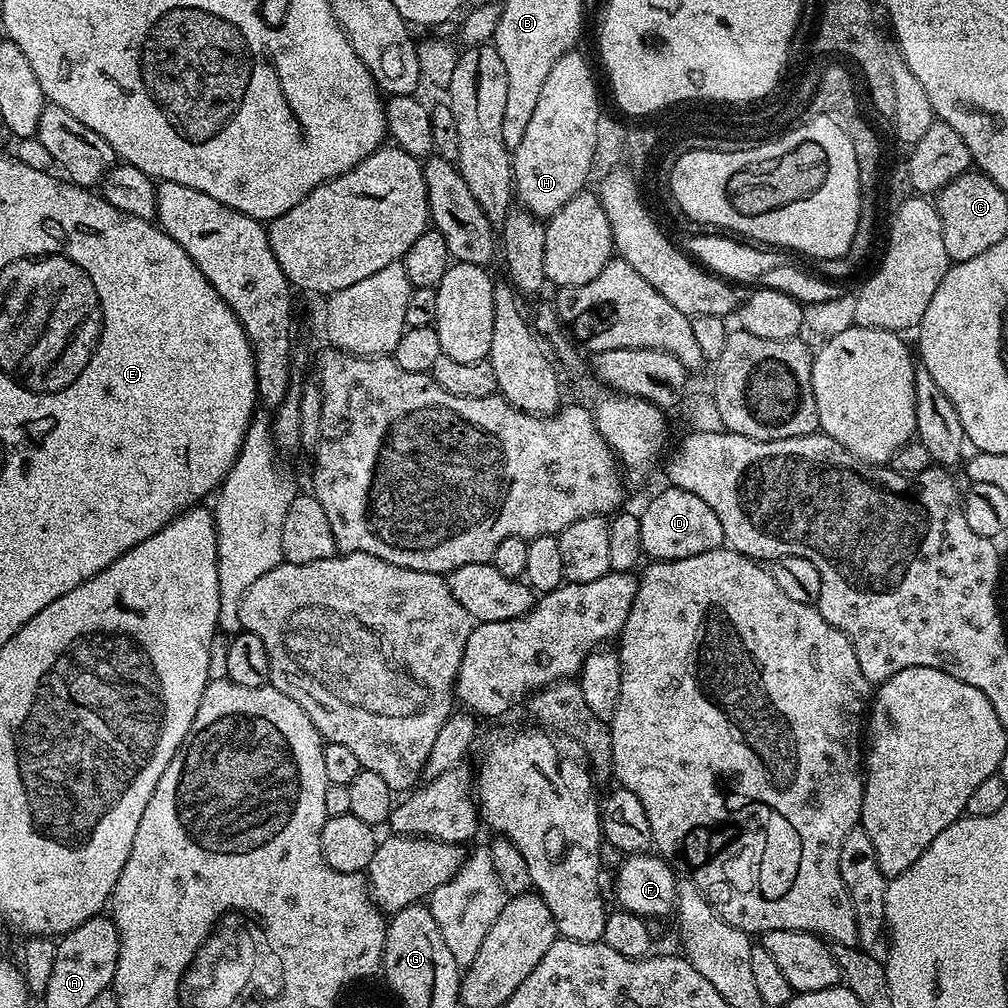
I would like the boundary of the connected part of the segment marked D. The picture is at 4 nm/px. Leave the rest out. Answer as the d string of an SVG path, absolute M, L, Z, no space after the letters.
M664 486L664 489L639 513L642 526L642 546L644 556L653 561L677 560L690 558L694 554L709 552L724 544L722 526L714 510L698 498L698 494L690 494L690 490Z

